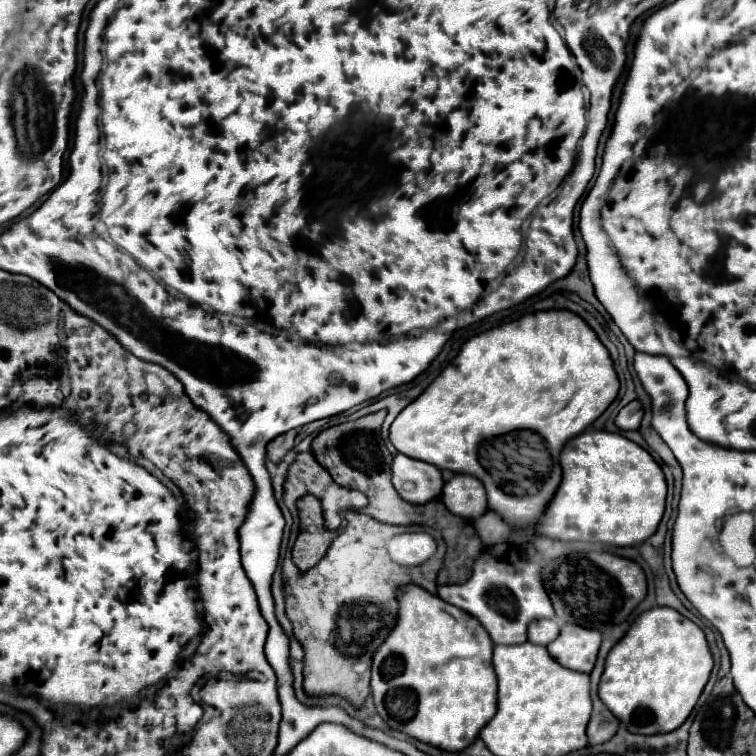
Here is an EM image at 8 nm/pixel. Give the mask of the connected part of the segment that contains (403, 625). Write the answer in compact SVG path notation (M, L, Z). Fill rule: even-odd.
M410 583L398 587L396 601L400 605L396 625L372 657L372 697L376 711L390 727L400 729L414 739L432 743L444 751L462 751L496 713L492 639L474 617L418 585Z

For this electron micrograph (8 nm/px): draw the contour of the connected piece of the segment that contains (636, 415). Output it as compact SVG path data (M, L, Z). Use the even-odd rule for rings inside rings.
M630 401L626 407L620 409L614 423L622 431L634 431L640 427L640 421L642 421L642 405L640 401Z

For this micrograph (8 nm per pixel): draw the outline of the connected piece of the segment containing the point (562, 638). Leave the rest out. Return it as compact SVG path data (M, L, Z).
M564 625L560 635L548 645L552 657L574 671L590 673L600 649L600 633L582 625Z

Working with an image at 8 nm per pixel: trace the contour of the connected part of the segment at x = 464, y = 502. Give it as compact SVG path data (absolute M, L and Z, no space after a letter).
M456 473L442 491L442 501L450 513L466 519L478 519L486 513L486 491L476 477Z

